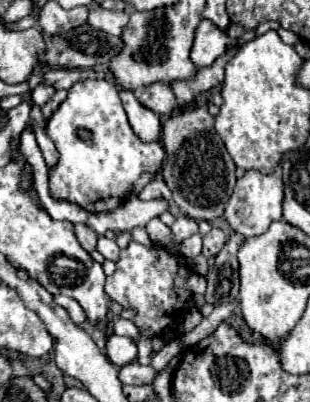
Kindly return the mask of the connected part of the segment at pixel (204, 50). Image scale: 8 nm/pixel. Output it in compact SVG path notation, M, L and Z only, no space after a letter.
M202 19L196 29L196 39L190 57L196 67L210 67L220 55L224 55L230 43L232 39L226 35L226 31L222 31L212 21Z

